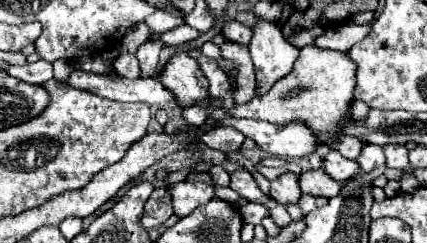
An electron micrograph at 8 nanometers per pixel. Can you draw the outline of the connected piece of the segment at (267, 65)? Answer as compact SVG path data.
M258 19L258 25L254 27L254 37L250 41L258 95L268 93L278 79L286 77L292 71L294 61L298 59L298 49L290 45L282 37L280 27L276 27L276 23L266 23L264 19Z

